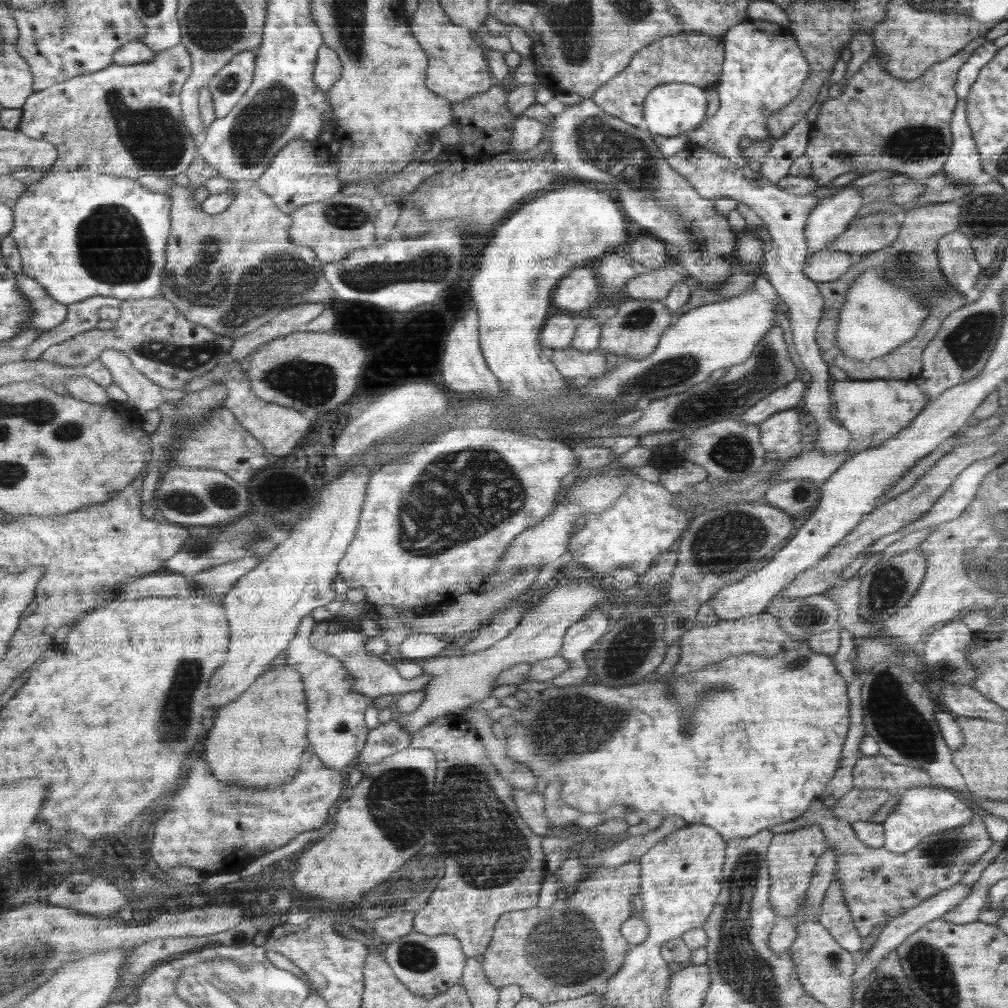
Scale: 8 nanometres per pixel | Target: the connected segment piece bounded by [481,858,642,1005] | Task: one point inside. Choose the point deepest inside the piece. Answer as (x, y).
(590, 947)

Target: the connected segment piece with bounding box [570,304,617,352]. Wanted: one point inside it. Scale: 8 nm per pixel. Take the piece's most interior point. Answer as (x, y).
(587, 336)

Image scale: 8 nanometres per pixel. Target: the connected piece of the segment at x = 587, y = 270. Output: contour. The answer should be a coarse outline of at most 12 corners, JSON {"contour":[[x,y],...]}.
{"contour":[[595,268],[570,272],[556,288],[556,310],[580,312],[600,296]]}

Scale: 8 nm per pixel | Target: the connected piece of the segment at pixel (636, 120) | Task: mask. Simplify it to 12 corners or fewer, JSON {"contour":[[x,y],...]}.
{"contour":[[686,32],[636,52],[593,99],[639,127],[655,87],[714,90],[722,38]]}

